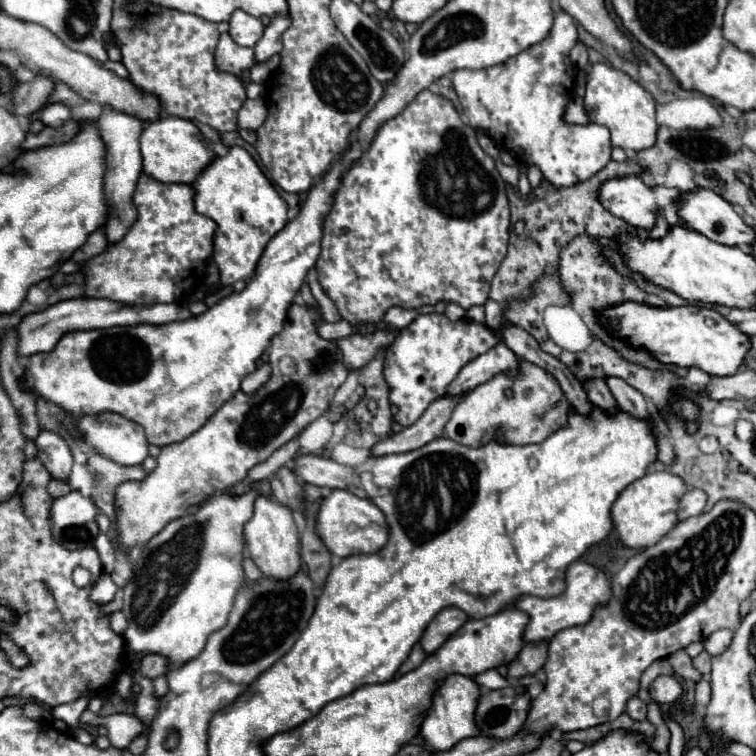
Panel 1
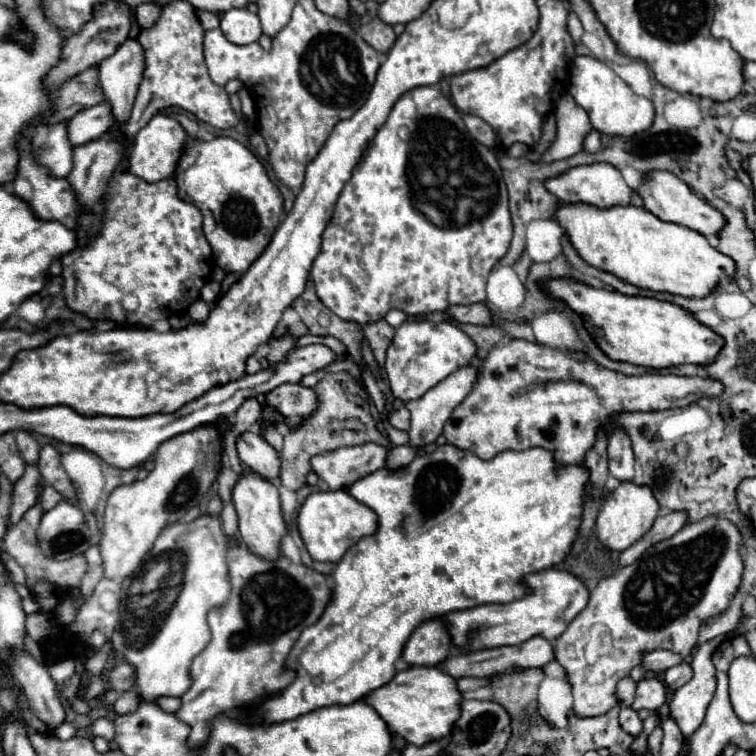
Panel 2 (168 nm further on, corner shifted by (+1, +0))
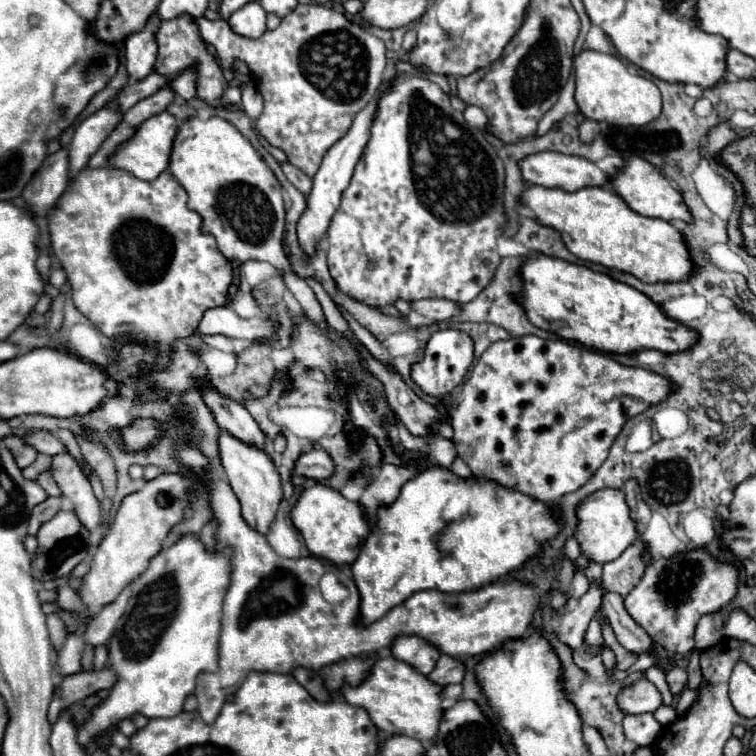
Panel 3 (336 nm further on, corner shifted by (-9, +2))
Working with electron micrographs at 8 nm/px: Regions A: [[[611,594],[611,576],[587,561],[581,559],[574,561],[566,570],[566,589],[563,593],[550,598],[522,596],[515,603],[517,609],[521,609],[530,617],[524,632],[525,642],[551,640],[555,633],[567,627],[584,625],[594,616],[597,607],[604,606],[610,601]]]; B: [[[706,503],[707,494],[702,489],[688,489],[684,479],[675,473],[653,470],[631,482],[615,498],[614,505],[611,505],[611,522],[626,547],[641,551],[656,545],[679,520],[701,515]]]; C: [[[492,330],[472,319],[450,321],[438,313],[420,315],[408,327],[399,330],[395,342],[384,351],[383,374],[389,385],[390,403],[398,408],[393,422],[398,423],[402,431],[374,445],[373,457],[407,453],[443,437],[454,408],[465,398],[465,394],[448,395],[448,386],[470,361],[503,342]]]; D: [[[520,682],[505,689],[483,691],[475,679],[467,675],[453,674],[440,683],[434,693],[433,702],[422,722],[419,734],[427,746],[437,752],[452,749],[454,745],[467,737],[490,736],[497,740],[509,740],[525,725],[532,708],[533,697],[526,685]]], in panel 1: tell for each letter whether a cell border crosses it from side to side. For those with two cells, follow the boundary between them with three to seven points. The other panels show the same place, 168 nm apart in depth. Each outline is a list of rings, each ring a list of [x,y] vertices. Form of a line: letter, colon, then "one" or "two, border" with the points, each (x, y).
A: one
B: two, border (688, 489), (678, 500), (676, 513), (679, 519)
C: two, border (446, 394), (436, 398), (411, 425), (402, 428)
D: two, border (482, 690), (477, 700), (477, 705), (474, 708), (474, 723), (480, 734)

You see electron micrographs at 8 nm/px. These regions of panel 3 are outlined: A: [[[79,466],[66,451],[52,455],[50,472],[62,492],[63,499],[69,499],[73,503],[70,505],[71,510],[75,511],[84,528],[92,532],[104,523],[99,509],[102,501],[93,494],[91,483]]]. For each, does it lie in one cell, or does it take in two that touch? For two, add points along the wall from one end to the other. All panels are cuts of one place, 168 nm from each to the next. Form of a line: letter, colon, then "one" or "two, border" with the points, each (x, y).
A: one

